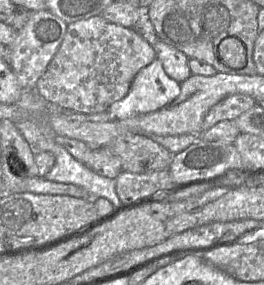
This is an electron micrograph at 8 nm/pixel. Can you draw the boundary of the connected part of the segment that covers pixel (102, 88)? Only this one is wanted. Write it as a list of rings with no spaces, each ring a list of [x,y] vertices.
[[[93,16],[68,24],[58,51],[35,88],[44,99],[64,109],[102,113],[128,94],[136,74],[155,59],[154,48],[133,28]]]

